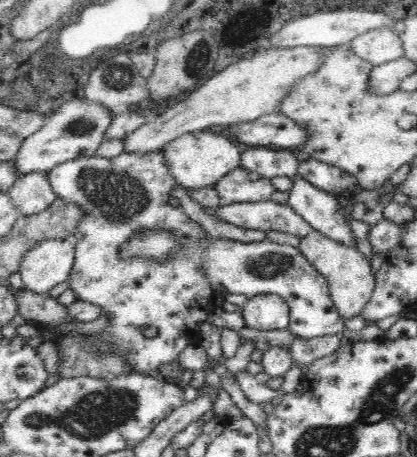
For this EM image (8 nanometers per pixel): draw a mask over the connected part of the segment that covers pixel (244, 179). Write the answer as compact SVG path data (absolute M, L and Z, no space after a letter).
M236 167L215 185L221 206L230 203L267 201L277 191L269 178L243 167Z

